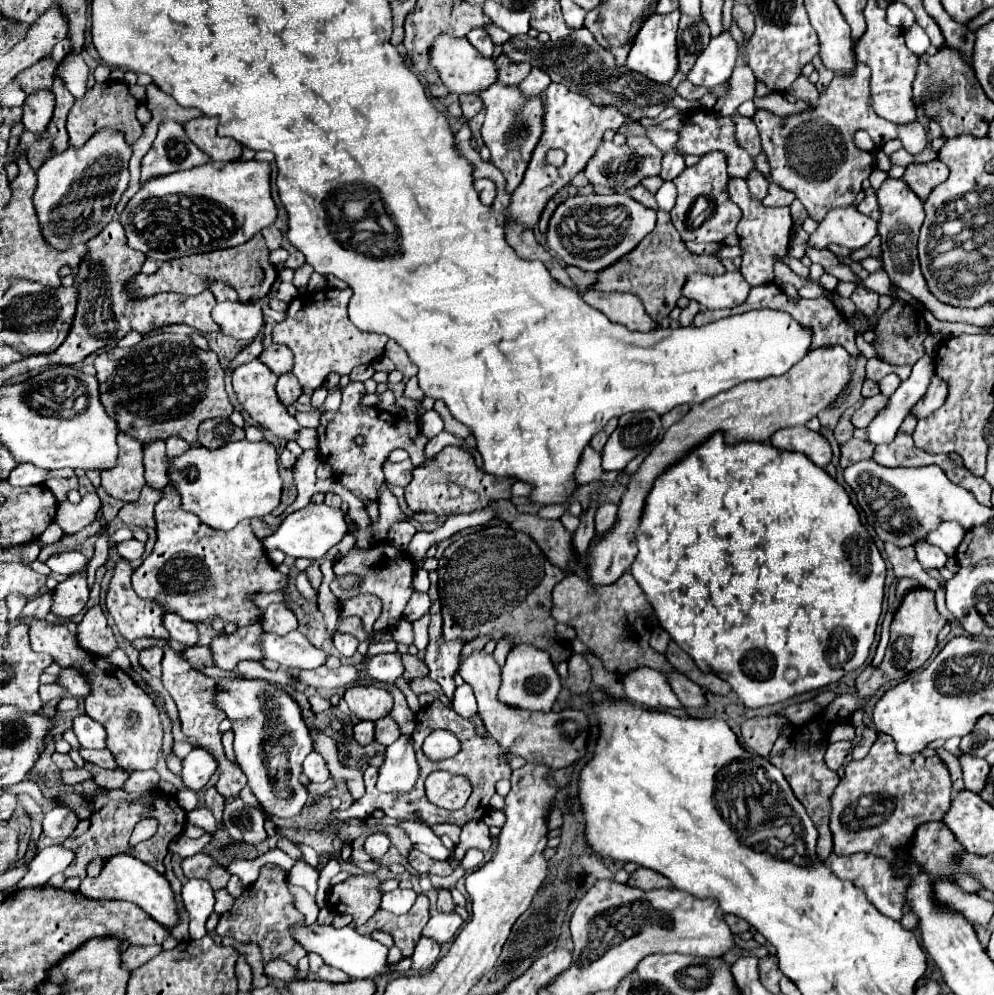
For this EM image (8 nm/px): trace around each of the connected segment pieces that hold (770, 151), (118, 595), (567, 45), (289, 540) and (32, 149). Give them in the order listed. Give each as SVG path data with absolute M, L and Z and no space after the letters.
M858 64L854 76L834 76L828 92L820 96L820 104L814 110L788 118L758 110L752 120L758 126L762 150L768 154L774 182L794 192L816 222L822 222L834 208L850 206L862 190L862 182L872 172L872 156L854 146L854 134L858 130L866 131L876 148L888 140L899 139L912 156L920 154L930 142L920 122L898 126L874 112L870 104L870 68L866 64Z
M118 558L116 568L114 568L114 574L112 574L112 578L110 578L108 594L106 594L106 608L108 608L108 612L110 612L112 618L116 620L116 626L118 626L120 634L122 634L126 640L136 640L136 638L142 638L142 636L168 640L170 634L166 632L166 628L164 628L164 624L162 624L164 610L160 608L160 604L154 604L154 602L150 602L150 600L138 598L138 594L134 592L132 584L130 584L132 572L134 572L134 566L132 566L128 560Z
M586 28L572 32L572 36L566 36L566 40L548 42L548 44L540 44L536 38L530 38L528 34L514 36L510 42L506 42L502 46L502 50L510 60L528 62L532 66L538 66L552 78L552 82L564 84L572 92L584 94L594 104L614 106L622 114L630 116L632 120L640 120L644 116L656 118L668 106L676 106L682 112L700 108L700 102L688 102L688 100L680 98L676 94L676 90L666 84L652 82L646 76L628 70L626 66L618 68L614 62L614 56L610 52L606 52L606 48L602 48Z
M308 504L298 512L288 514L272 536L264 538L264 550L282 550L290 558L320 560L332 546L336 546L350 532L350 520L342 508L330 508L326 504Z
M60 78L54 80L52 90L56 94L56 108L50 124L46 126L46 132L42 132L42 136L34 136L32 132L24 130L16 148L16 154L26 154L26 160L34 170L38 170L50 156L60 154L68 148L66 116L74 104L74 96L66 90Z

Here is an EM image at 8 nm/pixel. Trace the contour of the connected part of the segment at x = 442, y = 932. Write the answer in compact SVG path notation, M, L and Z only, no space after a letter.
M436 912L436 914L430 916L422 934L428 936L428 938L438 940L438 944L446 944L456 936L462 922L464 920L460 918L458 912L448 912L448 914L446 912Z

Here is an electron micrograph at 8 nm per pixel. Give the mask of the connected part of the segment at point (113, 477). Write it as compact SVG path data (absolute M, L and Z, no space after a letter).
M124 432L118 434L118 464L116 468L102 472L104 490L122 502L136 502L144 488L144 466L142 466L142 444Z

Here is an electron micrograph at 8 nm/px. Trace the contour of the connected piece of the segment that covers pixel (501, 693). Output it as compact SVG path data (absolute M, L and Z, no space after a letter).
M518 644L508 652L500 678L502 678L502 682L500 682L500 690L498 690L498 700L512 708L550 712L560 694L560 688L562 688L560 676L556 672L550 656L544 650L534 648L530 644Z

